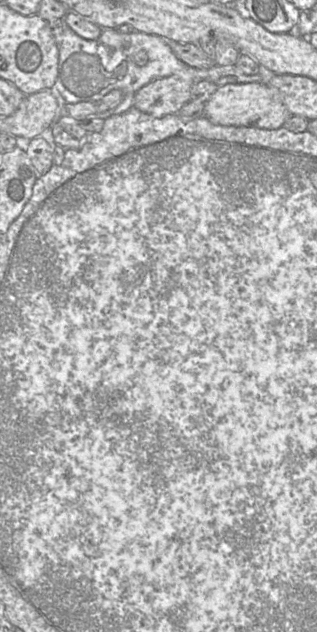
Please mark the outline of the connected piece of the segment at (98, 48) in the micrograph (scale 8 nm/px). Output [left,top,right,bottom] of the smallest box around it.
[50,21,263,118]

